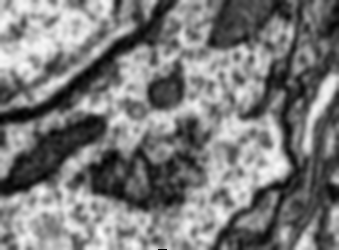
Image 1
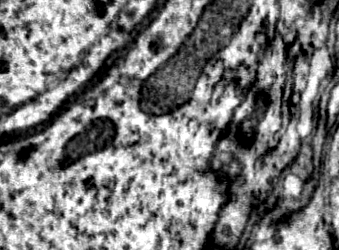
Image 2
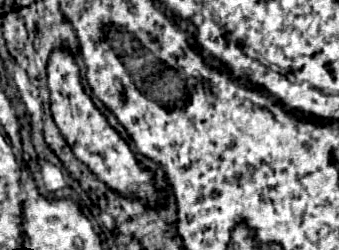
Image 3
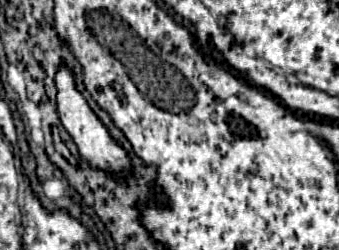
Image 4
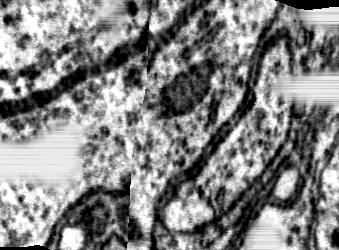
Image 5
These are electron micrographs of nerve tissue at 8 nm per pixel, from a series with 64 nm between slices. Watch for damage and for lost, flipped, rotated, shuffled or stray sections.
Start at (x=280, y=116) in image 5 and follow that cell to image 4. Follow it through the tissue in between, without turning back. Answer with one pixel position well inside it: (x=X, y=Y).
(x=93, y=140)

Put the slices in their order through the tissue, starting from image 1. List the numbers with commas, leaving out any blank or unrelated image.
1, 2, 4, 3, 5

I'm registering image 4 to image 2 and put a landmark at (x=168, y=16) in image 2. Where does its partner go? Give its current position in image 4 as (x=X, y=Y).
(x=158, y=17)

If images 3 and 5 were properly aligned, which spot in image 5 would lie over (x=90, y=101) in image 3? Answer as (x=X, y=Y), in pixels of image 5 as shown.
(x=245, y=118)

